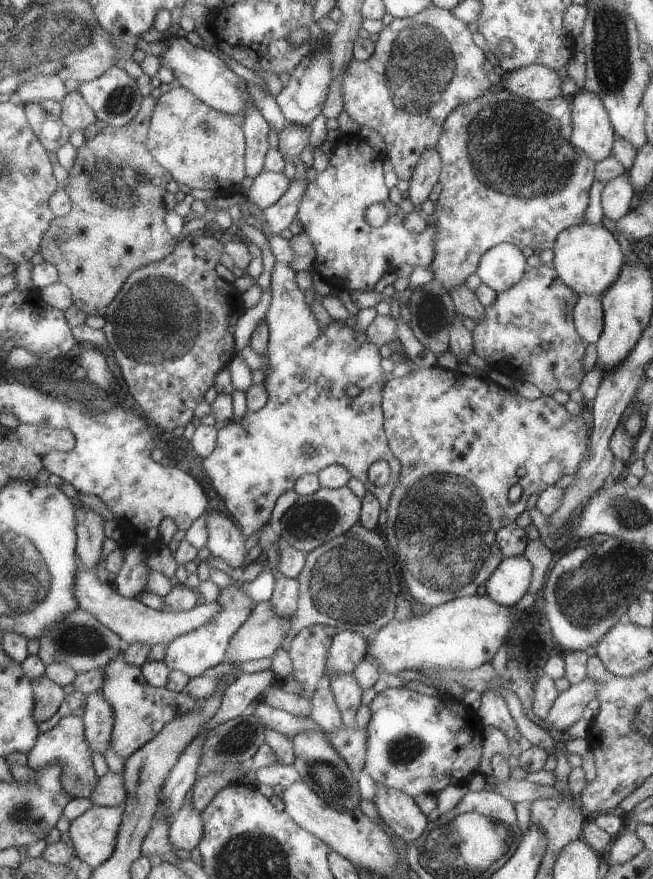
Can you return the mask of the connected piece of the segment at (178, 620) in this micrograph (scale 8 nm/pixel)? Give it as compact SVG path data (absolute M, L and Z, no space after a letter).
M76 562L77 568L75 568L75 582L73 582L73 596L77 600L77 608L88 612L103 626L107 627L107 630L114 632L122 638L128 645L135 642L143 642L143 644L149 644L152 646L157 643L166 645L168 642L175 640L178 636L185 634L199 626L203 626L207 620L211 620L217 612L220 612L220 604L222 599L227 598L244 598L236 596L235 594L225 594L224 597L207 602L205 604L199 604L194 606L187 612L165 612L156 611L144 604L141 604L136 597L127 598L121 596L117 590L113 590L107 582L101 582L97 576L95 576L94 570L85 570L81 566L81 562Z

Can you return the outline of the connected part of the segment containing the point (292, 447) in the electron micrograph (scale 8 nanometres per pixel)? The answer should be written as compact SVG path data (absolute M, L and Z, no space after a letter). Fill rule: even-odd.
M275 261L270 274L271 300L264 316L268 326L265 378L262 382L267 393L266 403L261 410L246 410L243 416L230 420L223 428L216 430L215 448L201 461L211 487L245 538L269 521L275 500L283 492L291 490L297 478L304 474L317 474L329 465L342 466L350 472L350 476L364 484L366 492L377 497L380 510L386 510L400 473L399 461L391 454L383 430L380 404L385 372L380 365L378 347L367 340L365 332L353 329L345 319L333 319L321 329L295 283L295 273L288 263ZM350 384L361 388L353 398L345 394L345 388ZM377 460L385 460L390 468L388 480L379 488L367 478L367 468Z

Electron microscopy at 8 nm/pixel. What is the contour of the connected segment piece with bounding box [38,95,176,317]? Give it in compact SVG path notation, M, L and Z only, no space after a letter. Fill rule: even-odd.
M151 95L144 96L137 114L127 124L119 128L107 125L99 129L94 137L84 138L82 144L74 150L75 162L67 170L67 181L62 187L70 198L71 208L65 216L51 219L38 248L43 260L55 266L58 281L69 288L72 305L86 315L103 317L107 305L127 276L141 266L159 262L161 258L171 254L176 244L176 240L167 232L163 220L166 212L163 205L165 184L172 176L155 162L145 146L155 101ZM59 232L67 236L65 242L57 242Z

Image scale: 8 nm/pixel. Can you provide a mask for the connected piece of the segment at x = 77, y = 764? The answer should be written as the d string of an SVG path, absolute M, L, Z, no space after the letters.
M60 717L57 724L45 731L35 740L31 750L27 750L27 768L31 770L45 770L45 766L51 766L55 761L61 769L60 785L63 792L74 798L87 798L97 784L98 777L91 766L91 751L88 750L83 736L84 722L82 717Z

